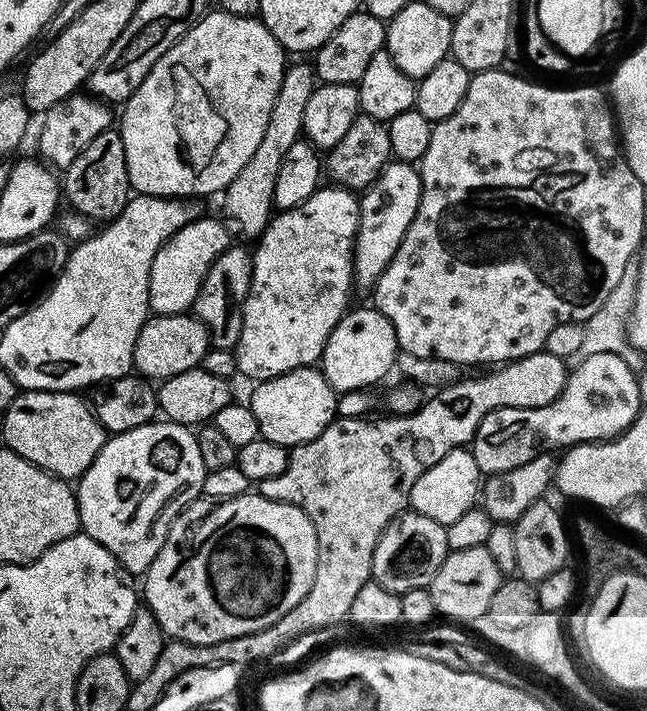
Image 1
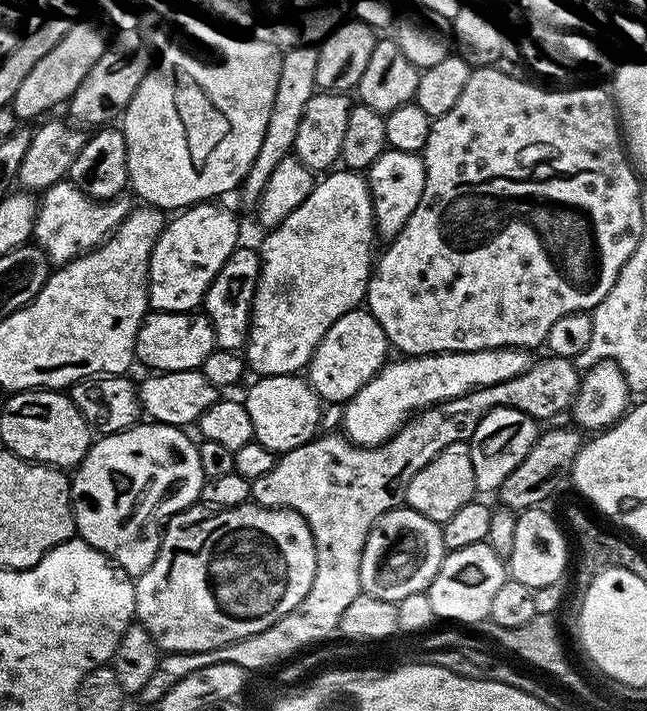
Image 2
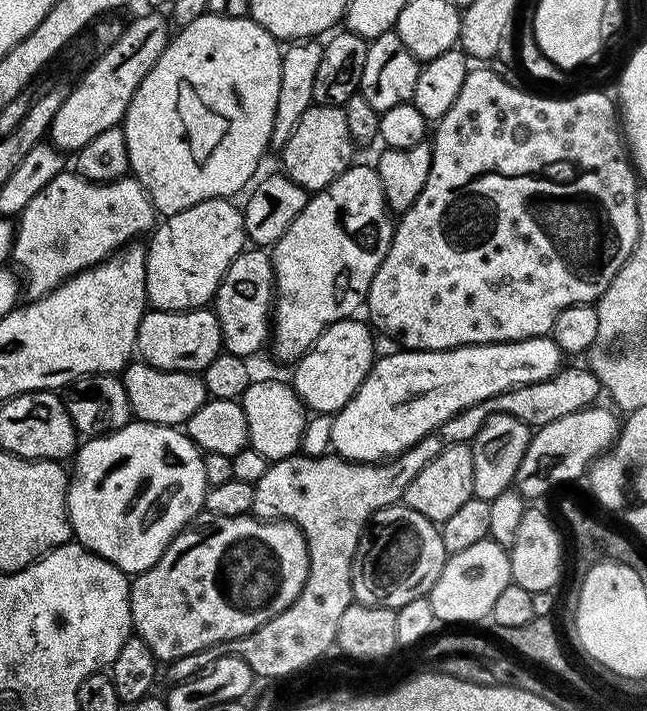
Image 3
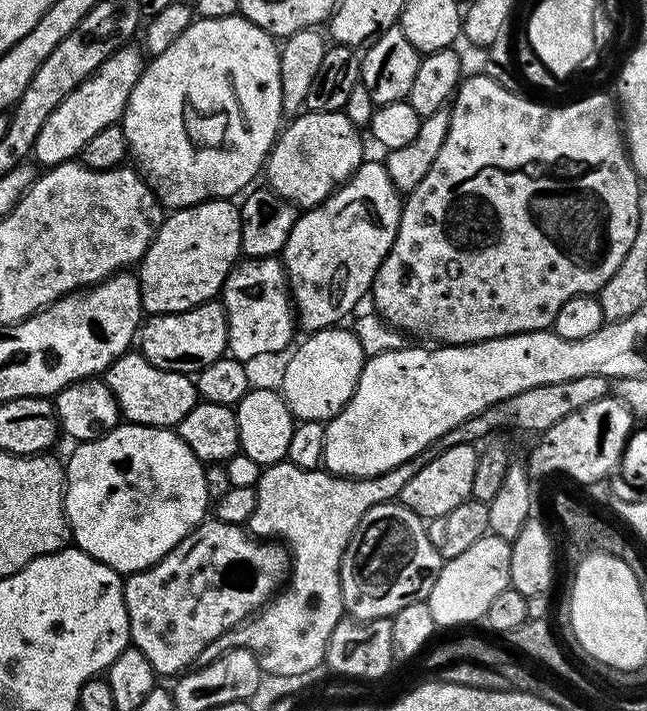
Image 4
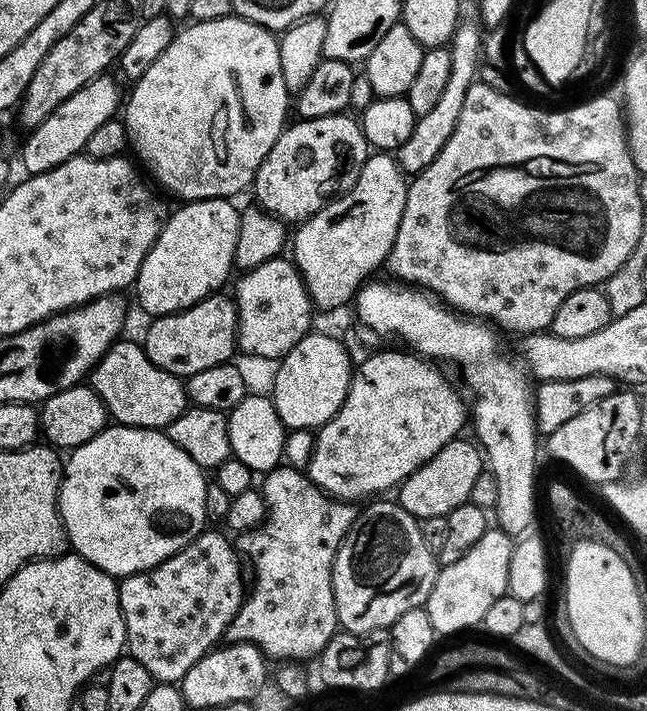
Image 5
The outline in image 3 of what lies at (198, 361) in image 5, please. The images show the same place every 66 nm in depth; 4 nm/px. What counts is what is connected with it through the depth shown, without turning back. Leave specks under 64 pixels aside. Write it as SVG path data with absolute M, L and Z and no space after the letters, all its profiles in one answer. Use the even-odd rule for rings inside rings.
M208 306L189 308L186 312L148 310L138 326L135 351L143 363L163 372L200 374L222 352L220 323Z

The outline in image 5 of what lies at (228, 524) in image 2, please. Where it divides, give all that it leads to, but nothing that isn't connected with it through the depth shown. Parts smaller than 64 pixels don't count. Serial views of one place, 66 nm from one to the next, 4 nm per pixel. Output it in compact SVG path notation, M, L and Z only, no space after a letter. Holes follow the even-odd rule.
M205 530L182 550L166 558L157 568L136 572L133 576L125 576L119 581L127 655L142 662L142 666L150 670L153 681L175 685L199 659L221 643L229 622L235 618L240 605L246 599L246 580L244 584L240 563L242 564L241 557L230 540L216 532Z

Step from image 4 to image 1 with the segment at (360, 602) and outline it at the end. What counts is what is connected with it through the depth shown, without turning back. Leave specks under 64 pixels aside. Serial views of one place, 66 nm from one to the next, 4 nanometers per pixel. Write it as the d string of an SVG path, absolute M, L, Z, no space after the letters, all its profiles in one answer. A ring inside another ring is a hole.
M405 510L393 520L389 520L384 532L378 538L374 546L374 558L372 559L372 580L380 584L388 592L403 594L409 592L412 588L428 588L442 562L448 557L450 549L446 542L446 527L443 524L434 522L422 514Z

